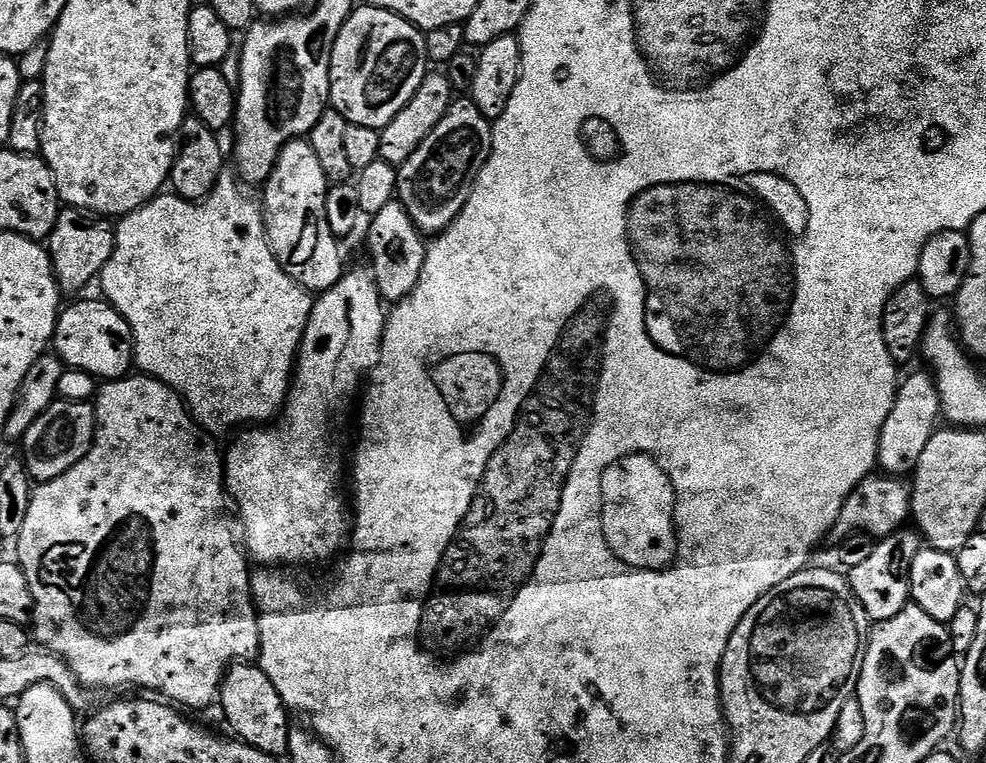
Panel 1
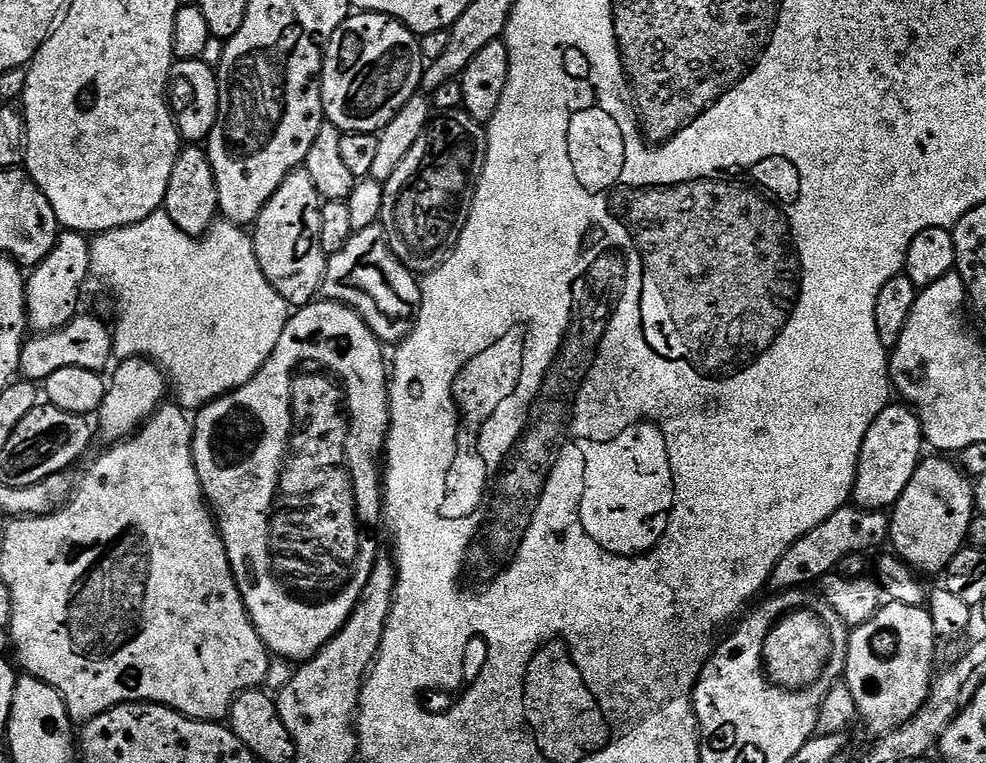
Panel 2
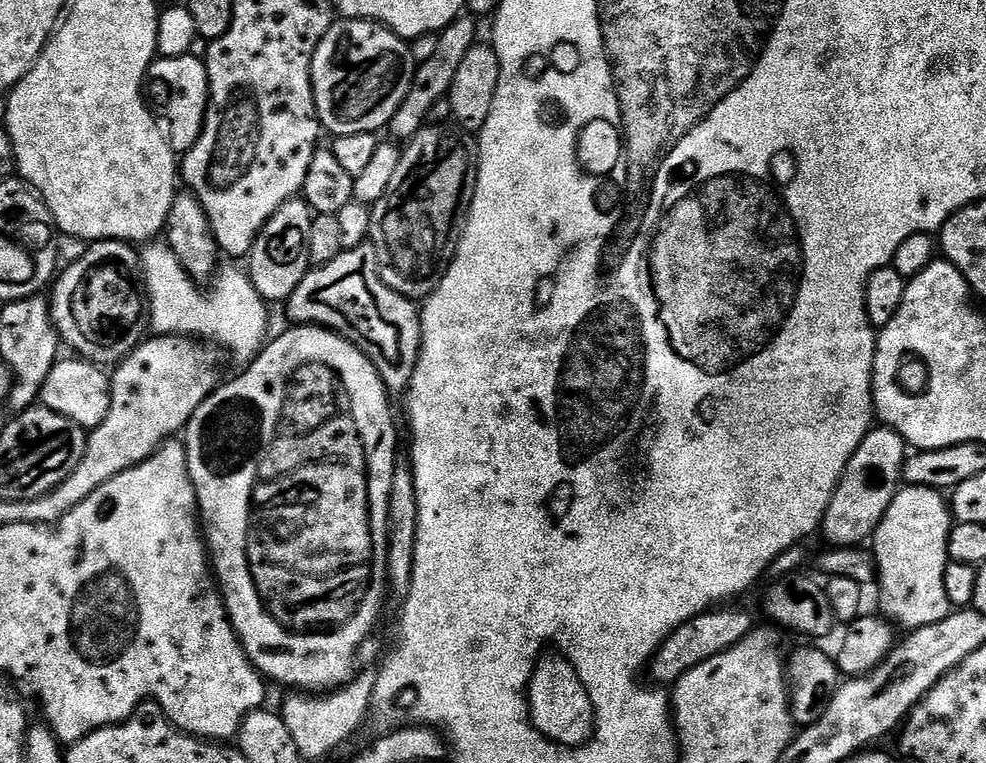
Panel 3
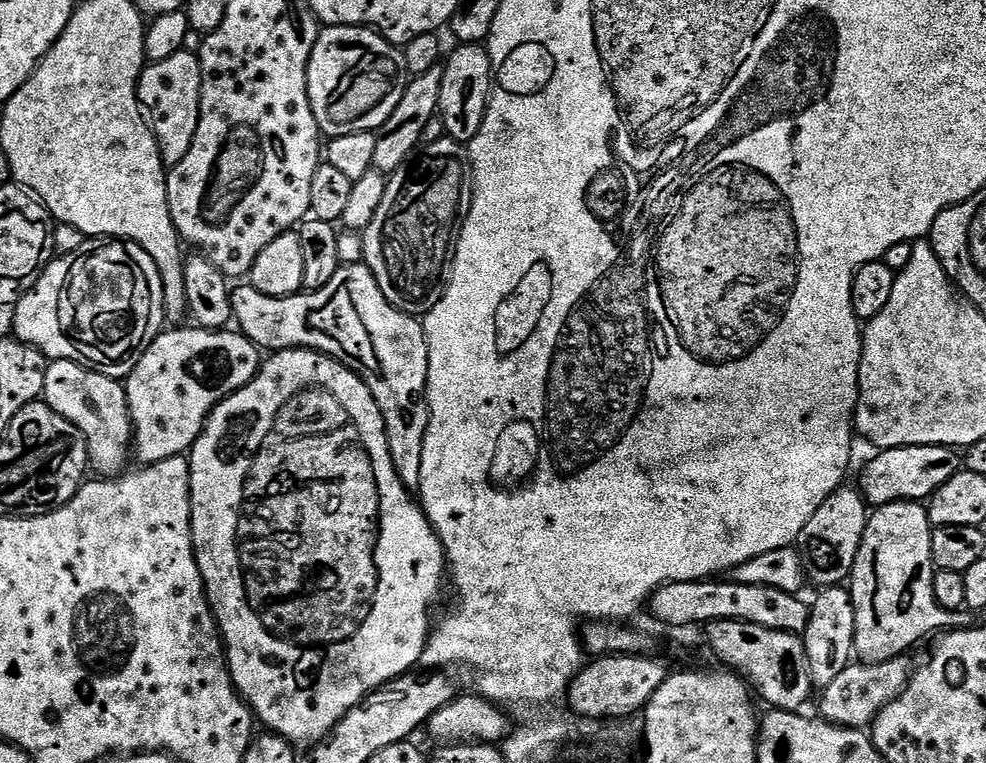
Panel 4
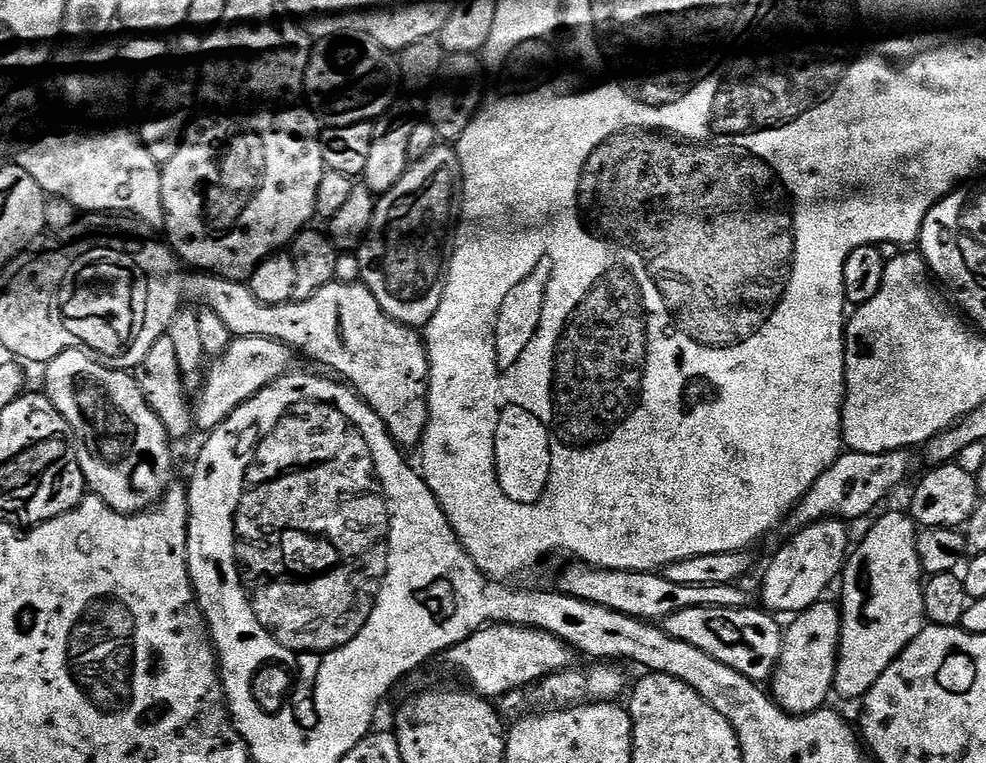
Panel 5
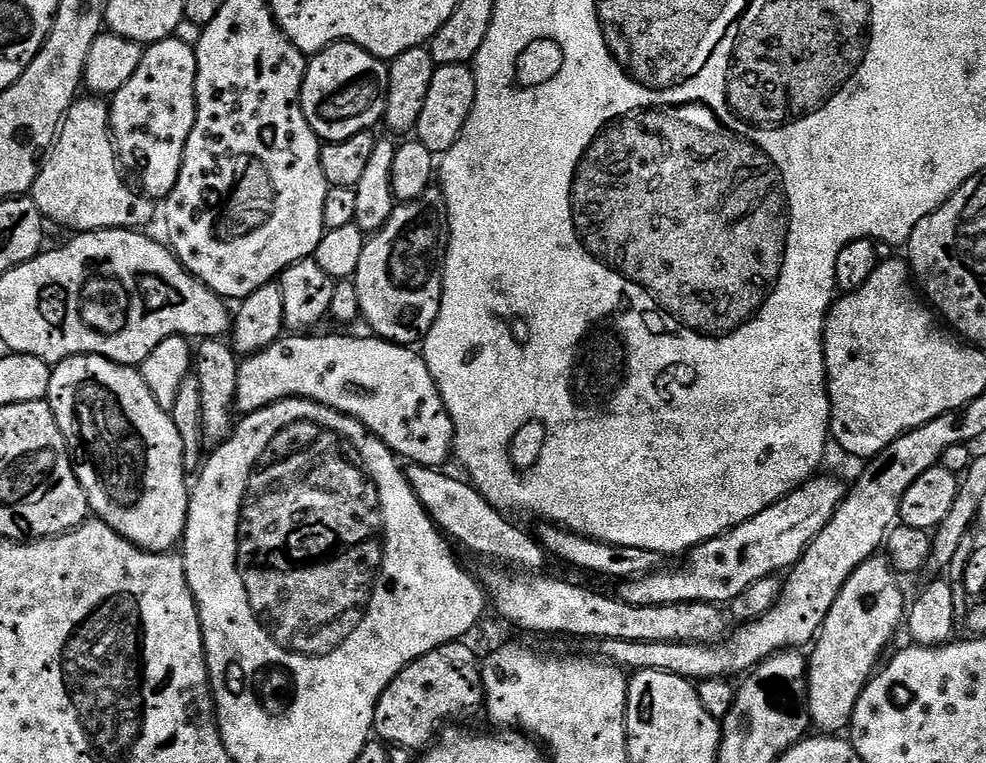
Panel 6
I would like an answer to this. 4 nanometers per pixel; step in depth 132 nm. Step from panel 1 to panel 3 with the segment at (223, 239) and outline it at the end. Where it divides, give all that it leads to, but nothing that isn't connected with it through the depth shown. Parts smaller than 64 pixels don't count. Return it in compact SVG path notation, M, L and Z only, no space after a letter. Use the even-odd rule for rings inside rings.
M152 242L145 248L148 249L140 256L142 284L150 305L150 324L157 333L179 334L228 347L243 362L251 361L259 353L269 335L269 305L258 294L247 271L221 267L211 285L212 292L203 292L167 243Z

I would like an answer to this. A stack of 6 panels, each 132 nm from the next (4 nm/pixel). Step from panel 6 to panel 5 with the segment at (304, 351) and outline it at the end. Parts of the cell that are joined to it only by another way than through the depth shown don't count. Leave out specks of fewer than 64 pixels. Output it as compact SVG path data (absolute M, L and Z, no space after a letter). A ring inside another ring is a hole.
M253 336L235 337L226 354L215 357L207 365L204 387L195 397L195 400L197 399L196 424L201 428L201 433L214 431L222 421L230 418L230 414L234 414L234 410L238 410L238 406L254 398L254 394L270 386L279 376L288 375L290 371L288 356L290 356L290 349L277 340Z

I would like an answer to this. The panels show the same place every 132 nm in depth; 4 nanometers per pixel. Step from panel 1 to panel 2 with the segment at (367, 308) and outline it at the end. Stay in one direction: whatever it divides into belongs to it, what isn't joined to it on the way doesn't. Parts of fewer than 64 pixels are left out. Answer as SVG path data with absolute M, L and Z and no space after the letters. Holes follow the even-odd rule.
M320 298L320 299L317 299L317 300L316 300L316 301L315 301L315 302L313 302L313 303L311 303L311 304L308 304L308 305L306 305L306 307L305 307L305 308L297 308L297 309L295 309L295 311L293 311L293 312L292 312L292 313L291 313L291 315L289 315L289 318L288 318L288 325L287 325L287 326L286 326L286 330L282 330L282 338L278 338L278 346L274 346L274 354L270 354L270 358L269 358L269 359L268 359L268 361L266 361L266 362L265 362L265 363L264 363L264 366L263 366L263 368L262 368L262 370L260 370L260 371L259 371L259 372L258 372L258 374L256 374L256 375L255 375L255 376L254 376L254 378L253 378L253 379L252 379L252 380L251 380L251 381L250 381L250 382L248 382L248 383L247 383L247 384L246 384L246 386L242 386L242 387L241 387L241 388L239 388L239 389L238 389L238 390L234 390L234 391L233 391L233 392L228 392L228 393L227 393L227 394L225 394L225 395L224 395L224 396L219 396L219 397L218 397L218 398L217 398L217 400L215 400L215 401L214 401L214 402L210 402L210 403L209 403L209 404L207 404L207 405L206 405L206 407L204 407L204 408L202 408L202 409L199 409L199 411L197 411L197 412L196 412L196 413L195 413L195 416L194 416L194 427L193 427L193 429L192 429L192 449L193 449L193 450L194 450L194 466L195 466L195 467L196 467L196 469L197 469L197 470L198 470L198 478L199 478L199 479L200 479L200 481L201 481L201 482L202 482L202 490L203 490L203 491L204 491L204 499L205 499L205 500L207 500L207 501L208 501L208 503L209 503L209 505L210 505L210 507L211 507L211 509L212 509L212 511L213 511L213 513L214 513L214 519L215 519L215 521L216 521L216 523L217 523L217 525L218 525L218 527L219 527L219 529L220 529L220 536L221 536L221 538L222 538L222 539L223 539L223 540L224 540L224 545L225 545L225 546L226 546L226 554L227 554L227 555L228 555L228 557L229 557L229 558L230 558L230 566L231 566L231 567L232 567L232 573L233 573L233 574L234 574L234 578L235 578L235 579L236 579L236 581L237 581L237 582L238 582L238 590L239 590L239 591L240 591L240 593L241 593L241 594L242 594L242 598L243 598L243 599L244 599L244 604L245 604L245 605L246 605L246 607L247 607L247 608L248 608L248 613L249 613L249 614L250 614L250 618L251 618L251 619L252 619L252 625L253 625L253 626L255 626L255 628L256 628L256 629L257 629L257 630L258 630L258 634L259 634L259 635L260 635L260 637L261 637L261 638L262 638L262 642L263 642L263 643L264 643L264 644L265 644L265 645L266 645L266 646L267 646L267 647L268 647L268 651L269 651L269 653L271 653L271 655L272 655L272 656L273 656L273 657L276 657L276 658L279 658L279 659L281 659L281 660L283 660L283 661L285 661L285 662L303 662L303 661L305 661L305 660L310 660L310 659L312 659L312 657L313 657L313 656L315 656L315 655L316 655L316 653L317 653L317 652L319 652L319 651L320 651L320 649L322 649L322 648L324 648L324 647L326 647L326 646L327 646L327 645L328 645L328 643L330 643L330 641L332 641L332 639L333 639L333 638L334 638L334 637L335 637L335 636L336 636L336 635L337 635L337 634L338 634L338 633L340 633L340 631L341 631L341 630L342 630L342 626L343 626L343 625L344 625L344 624L345 624L345 622L346 622L346 621L348 621L348 619L349 619L349 618L350 618L350 614L351 614L351 613L352 613L352 612L353 612L353 611L354 611L354 609L355 609L355 608L356 608L356 604L357 604L357 602L359 602L359 600L360 600L360 599L361 599L361 598L362 598L362 590L363 590L363 589L364 589L364 587L365 587L365 586L366 586L366 582L370 582L370 574L371 574L371 573L372 573L372 567L373 567L373 566L374 566L374 565L376 565L376 557L377 557L377 555L378 555L378 549L376 549L376 527L378 527L378 526L379 526L379 524L380 524L380 527L381 527L381 524L382 524L382 468L381 468L381 465L379 465L379 466L378 466L378 465L376 465L376 459L378 459L378 458L379 458L379 456L380 456L380 459L381 459L381 457L383 457L383 456L384 456L384 455L385 455L385 452L386 452L386 445L387 445L387 442L388 442L388 421L389 421L389 419L390 419L390 372L389 372L389 369L388 369L388 368L387 368L387 367L386 367L386 360L385 360L385 364L384 364L384 352L383 352L383 351L384 351L384 352L385 352L385 349L384 349L384 348L383 348L383 347L382 347L382 345L381 345L381 342L380 342L380 339L378 339L378 337L376 337L376 336L375 336L375 334L373 334L373 333L372 333L372 331L371 331L371 330L370 330L370 326L366 326L366 322L365 322L365 321L364 321L364 320L363 320L363 319L362 319L362 318L361 318L361 316L360 316L360 315L358 315L358 313L357 313L357 312L356 312L356 311L355 311L355 310L353 310L353 308L347 308L347 307L346 307L346 306L345 306L345 305L344 305L344 304L337 304L337 303L336 303L336 301L334 301L334 300L329 300L329 299L327 299L327 298Z

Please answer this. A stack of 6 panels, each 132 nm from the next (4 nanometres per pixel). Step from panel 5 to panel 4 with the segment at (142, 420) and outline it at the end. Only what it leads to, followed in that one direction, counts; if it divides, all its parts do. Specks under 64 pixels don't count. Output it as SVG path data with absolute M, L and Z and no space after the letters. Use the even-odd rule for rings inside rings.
M53 360L46 370L42 400L55 412L62 414L62 418L78 426L78 430L86 438L91 467L100 471L97 473L112 478L125 471L124 463L128 456L130 460L134 433L128 413L128 395L125 394L121 381L111 380L109 376L103 376L69 360Z

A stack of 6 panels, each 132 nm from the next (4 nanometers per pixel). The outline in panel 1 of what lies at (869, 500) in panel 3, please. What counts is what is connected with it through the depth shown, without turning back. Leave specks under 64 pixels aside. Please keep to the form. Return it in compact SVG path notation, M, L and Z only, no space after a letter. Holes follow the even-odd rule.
M927 371L924 372L916 372L913 376L906 377L905 380L903 377L902 383L897 387L894 410L890 410L890 418L886 418L886 426L882 428L882 434L878 442L876 462L881 473L901 478L915 473L918 458L922 458L922 450L926 450L926 442L930 442L930 438L938 431L939 424L936 423L941 423L942 420L938 386L935 379Z

